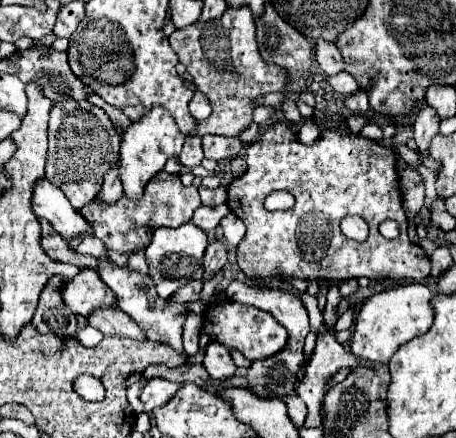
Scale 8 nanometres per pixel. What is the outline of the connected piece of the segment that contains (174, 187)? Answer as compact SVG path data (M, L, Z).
M159 172L151 178L151 182L145 186L145 194L139 202L131 202L127 198L119 198L115 206L99 206L99 200L87 204L81 214L87 218L91 228L95 230L95 236L105 242L109 250L117 252L131 252L135 248L145 248L149 244L147 228L159 228L159 226L181 226L191 220L193 212L201 206L199 192L195 186L183 186L179 180L179 174L167 174Z

